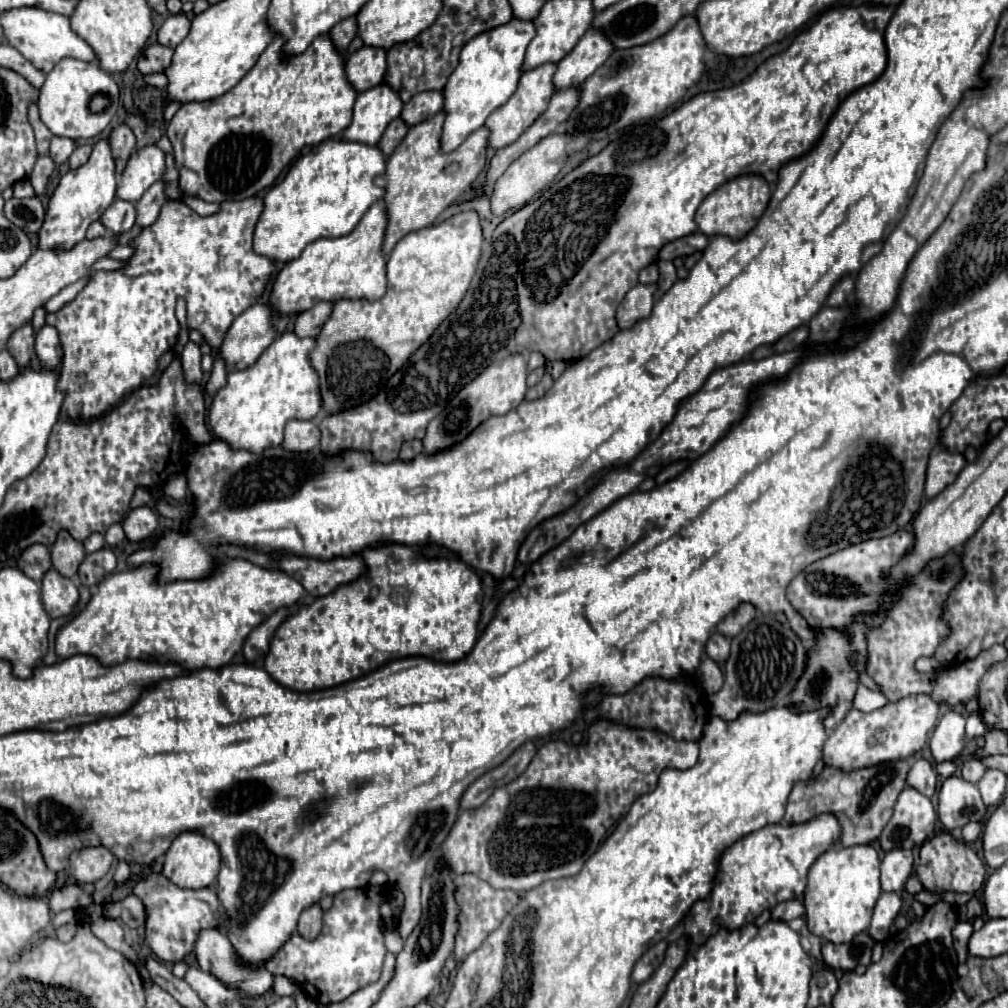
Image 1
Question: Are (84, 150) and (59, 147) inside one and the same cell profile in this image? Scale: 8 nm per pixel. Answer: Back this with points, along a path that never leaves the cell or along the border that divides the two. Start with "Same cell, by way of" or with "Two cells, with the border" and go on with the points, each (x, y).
Two cells, with the border (67, 164), (77, 144)

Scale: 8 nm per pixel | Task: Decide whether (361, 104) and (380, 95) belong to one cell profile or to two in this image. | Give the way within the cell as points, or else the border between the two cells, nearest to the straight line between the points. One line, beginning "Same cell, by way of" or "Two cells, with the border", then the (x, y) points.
Same cell, by way of (370, 97)

